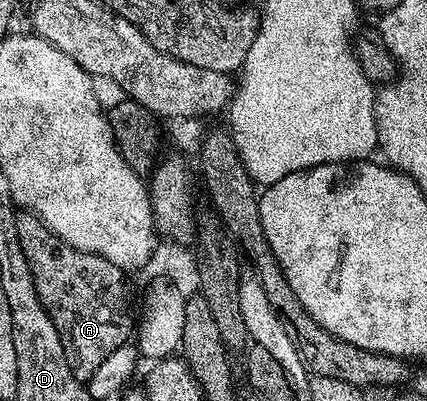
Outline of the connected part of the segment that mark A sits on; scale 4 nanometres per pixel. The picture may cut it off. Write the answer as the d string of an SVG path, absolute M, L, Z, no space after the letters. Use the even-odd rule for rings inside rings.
M20 210L16 223L18 241L30 263L38 300L42 300L42 308L46 308L50 320L54 320L58 336L62 336L62 348L66 352L70 372L74 372L79 382L87 383L102 360L106 360L110 352L122 348L133 337L134 314L132 318L129 275L102 256L82 252L66 244L58 235L50 232L50 228L46 228L37 214L29 210Z

